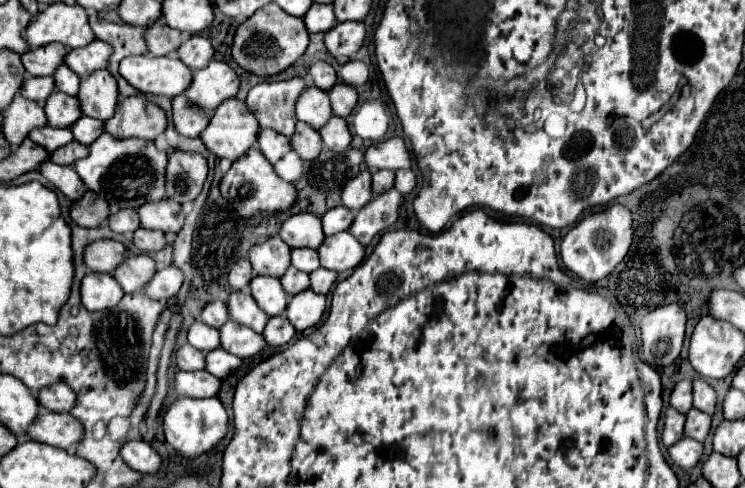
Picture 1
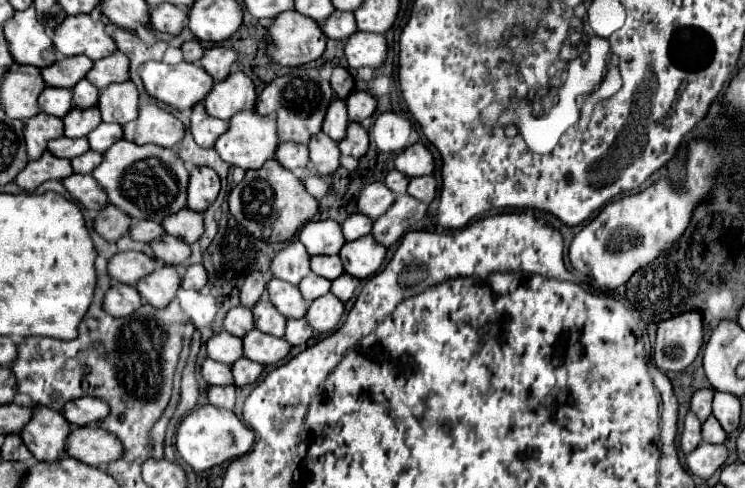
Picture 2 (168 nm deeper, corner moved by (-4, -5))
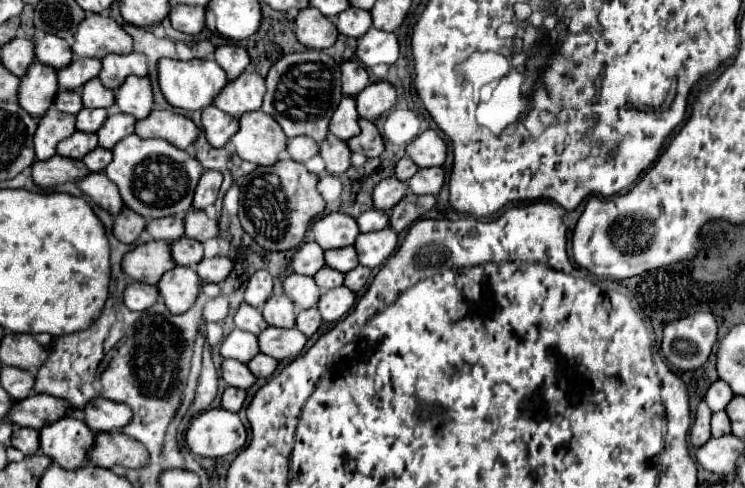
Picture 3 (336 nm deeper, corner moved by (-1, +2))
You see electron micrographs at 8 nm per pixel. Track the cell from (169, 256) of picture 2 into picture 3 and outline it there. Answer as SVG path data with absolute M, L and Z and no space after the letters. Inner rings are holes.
M178 238L170 242L170 254L174 256L174 262L180 266L196 266L196 262L202 260L202 244L192 238Z

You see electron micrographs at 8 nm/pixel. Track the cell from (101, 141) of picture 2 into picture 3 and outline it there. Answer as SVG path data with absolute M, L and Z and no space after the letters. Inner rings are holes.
M112 112L106 122L102 124L102 130L98 130L98 144L102 148L112 148L118 140L126 138L128 134L134 132L134 122L136 118L130 114L122 114L122 112Z

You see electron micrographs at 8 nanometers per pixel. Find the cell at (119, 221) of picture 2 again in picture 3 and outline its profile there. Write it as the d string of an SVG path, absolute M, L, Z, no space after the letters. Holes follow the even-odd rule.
M122 208L120 214L114 218L112 234L124 244L136 242L142 230L144 230L144 218L130 208Z

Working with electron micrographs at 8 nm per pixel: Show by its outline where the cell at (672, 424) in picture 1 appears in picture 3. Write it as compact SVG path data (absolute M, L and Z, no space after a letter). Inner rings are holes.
M700 402L696 408L696 414L694 414L692 430L690 430L690 442L694 448L702 446L710 438L710 416L712 416L712 412L706 406L706 402Z

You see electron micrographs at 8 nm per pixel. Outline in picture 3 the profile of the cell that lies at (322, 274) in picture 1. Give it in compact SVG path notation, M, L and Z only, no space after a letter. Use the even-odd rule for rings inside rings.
M356 266L354 270L344 274L344 286L354 290L354 292L358 292L366 284L368 276L370 276L370 270L366 266Z

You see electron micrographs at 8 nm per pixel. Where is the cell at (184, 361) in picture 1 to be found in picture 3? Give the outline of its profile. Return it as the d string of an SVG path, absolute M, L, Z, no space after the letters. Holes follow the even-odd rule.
M224 360L222 362L222 380L228 386L242 388L242 390L250 388L256 382L256 378L248 370L248 366L242 364L242 362L236 362L236 360Z

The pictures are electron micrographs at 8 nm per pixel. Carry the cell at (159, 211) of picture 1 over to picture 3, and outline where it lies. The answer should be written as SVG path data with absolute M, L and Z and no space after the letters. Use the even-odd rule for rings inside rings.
M190 210L184 216L184 232L188 238L194 238L198 242L206 242L208 238L214 238L218 232L218 222L210 218L204 210Z

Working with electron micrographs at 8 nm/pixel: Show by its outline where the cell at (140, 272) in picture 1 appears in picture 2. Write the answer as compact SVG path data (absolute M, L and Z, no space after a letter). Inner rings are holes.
M161 265L149 277L143 277L135 287L141 297L155 309L165 309L177 295L181 285L181 273L175 267Z

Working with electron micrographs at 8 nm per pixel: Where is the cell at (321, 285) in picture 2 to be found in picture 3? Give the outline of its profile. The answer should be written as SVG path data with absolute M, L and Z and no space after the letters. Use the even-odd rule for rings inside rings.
M324 266L322 270L318 270L318 274L314 274L314 282L318 284L318 288L320 288L322 292L326 292L326 290L330 290L330 288L342 286L344 274L338 272L338 270L334 270L334 268Z

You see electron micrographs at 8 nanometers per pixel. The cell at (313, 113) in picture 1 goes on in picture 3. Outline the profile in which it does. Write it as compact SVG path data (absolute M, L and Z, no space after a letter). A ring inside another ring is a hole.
M344 96L342 102L338 104L330 120L330 132L340 140L350 140L352 136L358 134L358 112L352 96Z

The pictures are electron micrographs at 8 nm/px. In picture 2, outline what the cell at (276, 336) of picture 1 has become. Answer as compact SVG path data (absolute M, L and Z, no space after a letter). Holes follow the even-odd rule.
M289 319L287 321L287 331L285 331L285 339L291 345L303 345L311 339L313 329L309 327L307 319Z

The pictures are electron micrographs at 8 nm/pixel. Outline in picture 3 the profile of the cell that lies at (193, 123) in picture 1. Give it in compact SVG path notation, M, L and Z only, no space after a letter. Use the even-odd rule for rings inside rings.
M212 104L202 110L202 130L214 148L222 148L236 134L234 118Z

